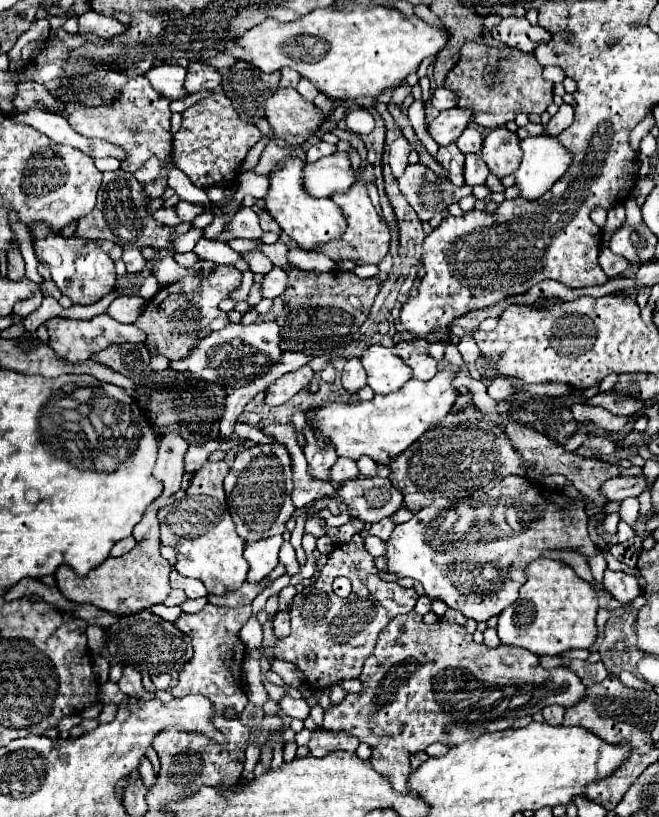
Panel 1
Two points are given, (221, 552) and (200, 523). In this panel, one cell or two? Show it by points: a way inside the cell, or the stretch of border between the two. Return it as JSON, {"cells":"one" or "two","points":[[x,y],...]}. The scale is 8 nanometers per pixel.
{"cells":"one","points":[[219,556],[213,543]]}

